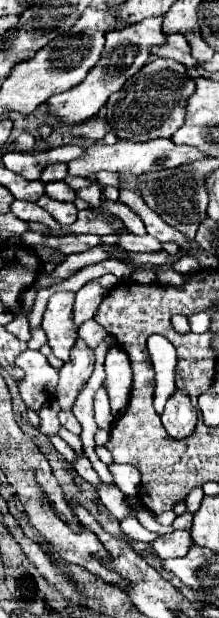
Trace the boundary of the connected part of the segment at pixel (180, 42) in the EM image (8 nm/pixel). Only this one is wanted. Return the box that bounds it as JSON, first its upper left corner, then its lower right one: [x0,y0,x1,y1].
[151,34,197,68]

